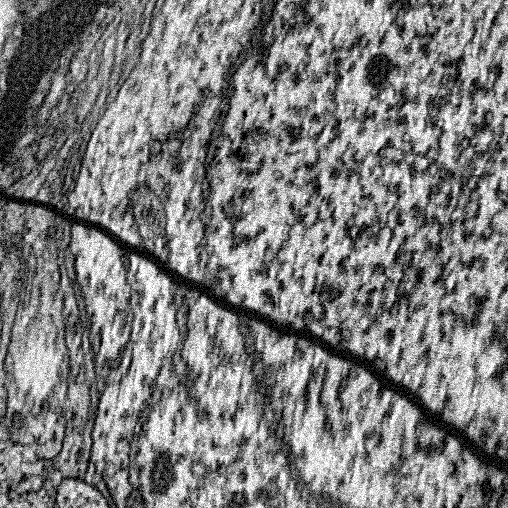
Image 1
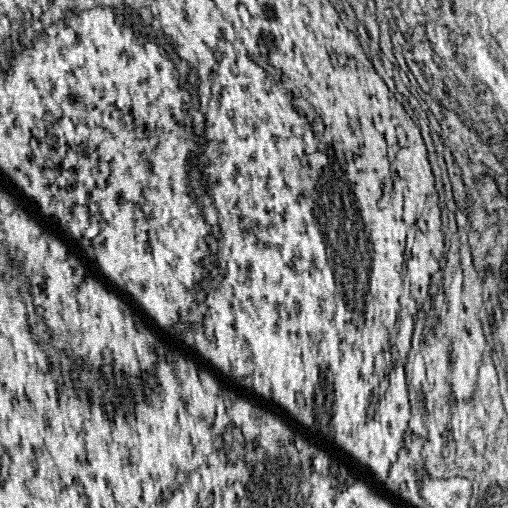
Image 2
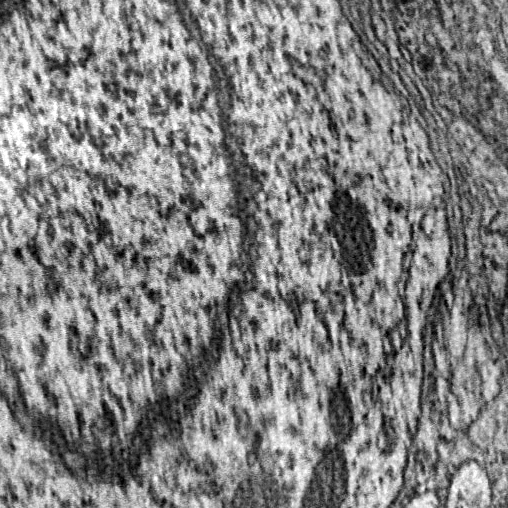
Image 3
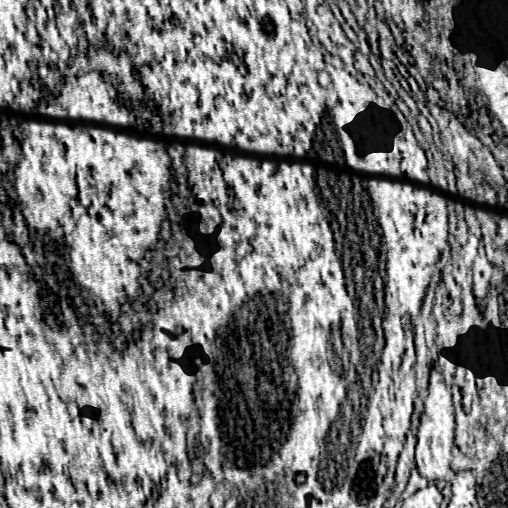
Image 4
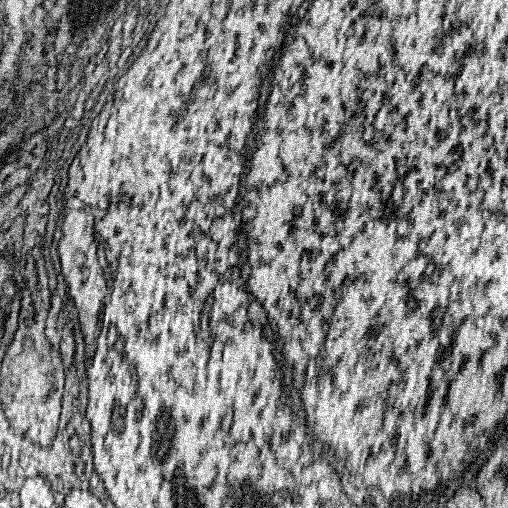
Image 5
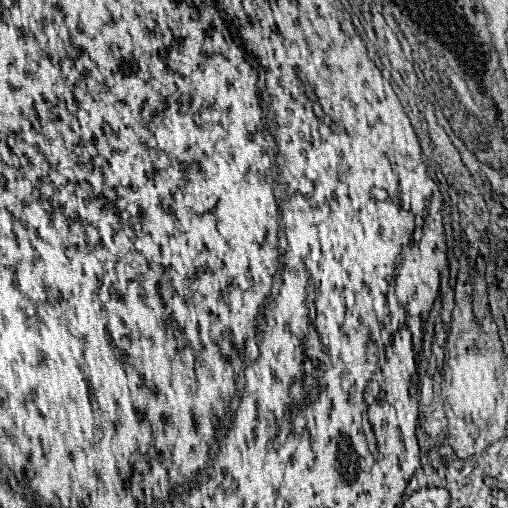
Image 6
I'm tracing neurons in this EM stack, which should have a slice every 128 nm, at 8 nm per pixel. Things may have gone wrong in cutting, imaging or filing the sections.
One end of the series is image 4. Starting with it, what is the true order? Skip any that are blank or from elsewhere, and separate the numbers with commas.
4, 2, 3, 5, 6, 1

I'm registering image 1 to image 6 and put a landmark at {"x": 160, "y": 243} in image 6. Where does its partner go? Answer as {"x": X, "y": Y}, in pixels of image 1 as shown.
{"x": 340, "y": 255}

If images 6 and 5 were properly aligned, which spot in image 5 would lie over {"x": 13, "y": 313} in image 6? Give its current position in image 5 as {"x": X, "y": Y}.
{"x": 494, "y": 313}

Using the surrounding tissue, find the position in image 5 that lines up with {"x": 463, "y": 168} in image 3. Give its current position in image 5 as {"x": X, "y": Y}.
{"x": 44, "y": 168}

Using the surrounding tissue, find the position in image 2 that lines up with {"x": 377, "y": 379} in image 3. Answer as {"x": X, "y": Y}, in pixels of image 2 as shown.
{"x": 365, "y": 393}

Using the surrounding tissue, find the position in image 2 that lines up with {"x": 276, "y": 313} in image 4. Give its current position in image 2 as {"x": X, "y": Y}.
{"x": 262, "y": 335}

